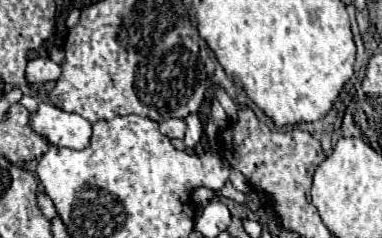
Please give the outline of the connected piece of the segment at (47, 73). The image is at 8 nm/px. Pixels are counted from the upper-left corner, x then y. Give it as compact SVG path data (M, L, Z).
M33 58L33 60L29 60L27 78L29 78L33 88L39 88L41 84L45 84L49 80L57 80L59 74L61 74L61 66L55 64L53 60L49 60L49 58Z

